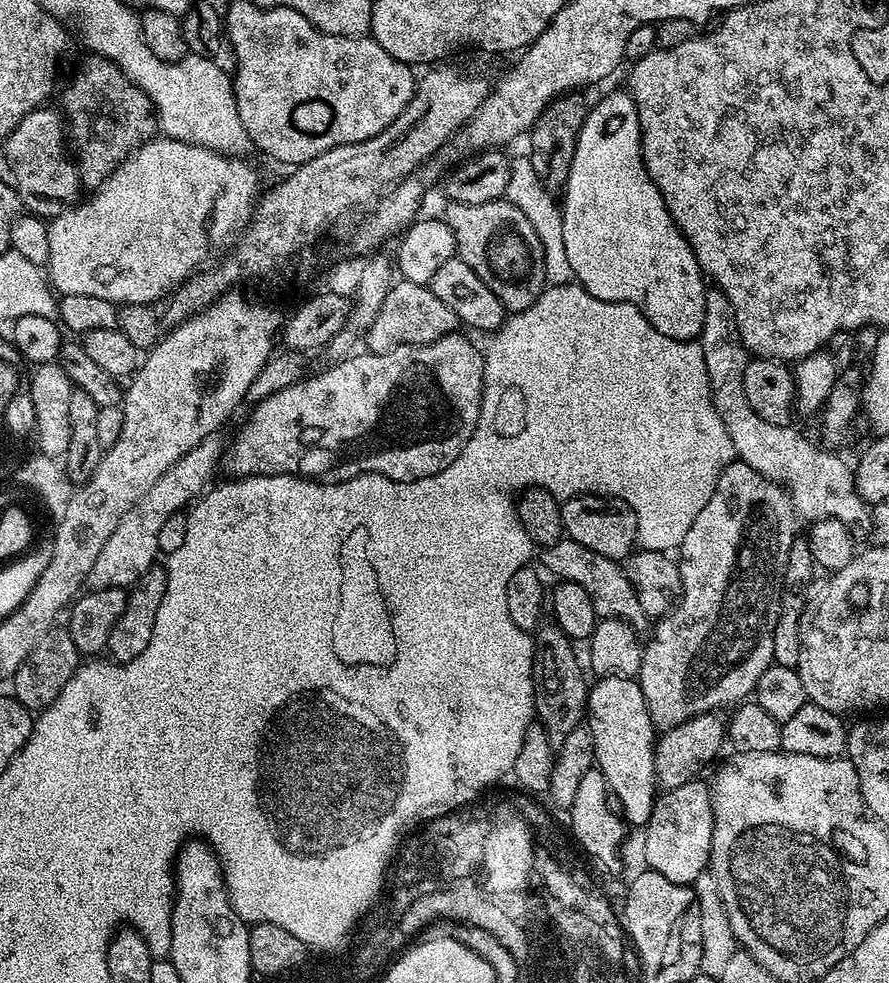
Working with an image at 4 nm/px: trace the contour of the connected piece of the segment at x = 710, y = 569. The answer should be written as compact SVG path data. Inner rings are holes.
M738 458L733 460L731 464L727 464L727 466L722 470L722 474L714 486L714 494L710 494L710 502L706 502L706 506L702 506L702 511L698 513L698 518L694 518L694 526L690 526L690 530L686 534L686 538L681 542L678 549L678 563L680 565L680 598L676 601L676 606L671 612L666 613L664 616L659 617L659 619L655 621L656 629L654 629L652 632L652 641L647 641L647 643L644 644L644 653L642 654L642 666L640 667L638 683L646 700L652 700L652 705L648 707L648 713L652 719L652 723L656 725L657 729L663 730L665 728L673 728L682 722L686 722L690 718L694 718L698 714L706 714L707 712L725 710L724 708L728 707L728 709L731 709L733 706L747 701L749 697L755 693L758 678L762 678L762 674L774 662L772 658L772 655L774 654L774 626L780 617L780 597L782 595L784 567L788 561L790 546L792 545L793 540L797 539L798 536L798 532L796 532L796 523L798 523L798 517L796 515L796 509L792 507L792 499L789 498L788 493L785 492L779 484L775 484L773 480L767 480L765 476L758 474L758 470L754 470L750 466L746 466Z

